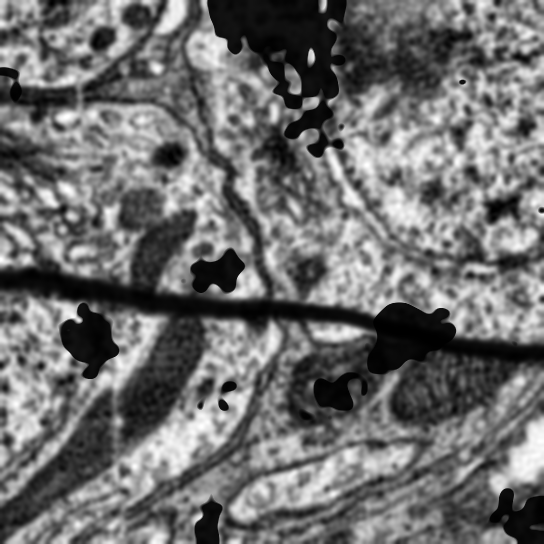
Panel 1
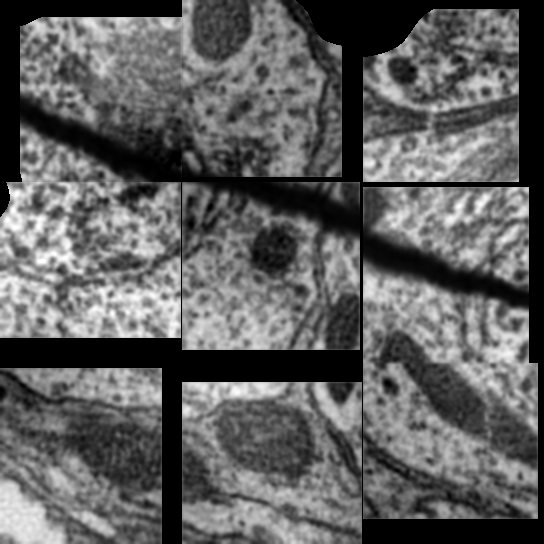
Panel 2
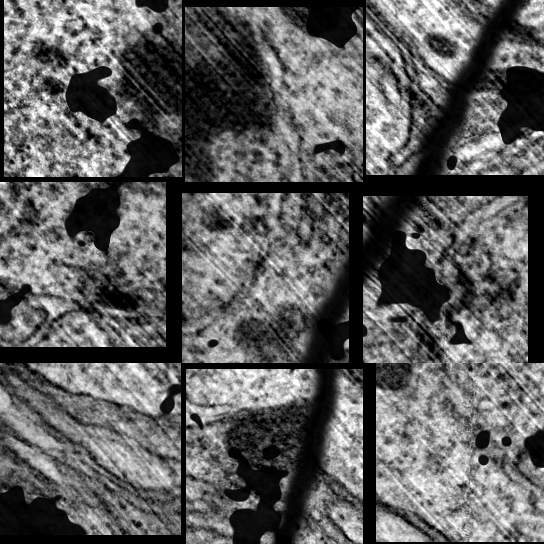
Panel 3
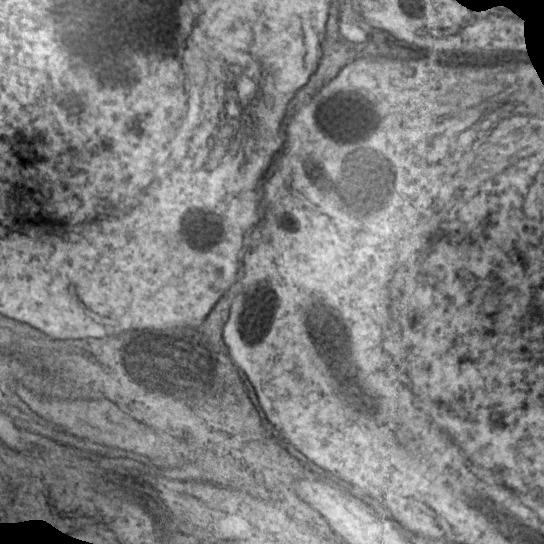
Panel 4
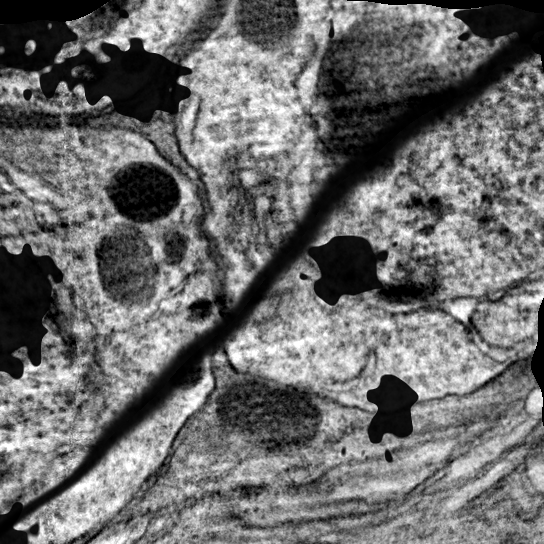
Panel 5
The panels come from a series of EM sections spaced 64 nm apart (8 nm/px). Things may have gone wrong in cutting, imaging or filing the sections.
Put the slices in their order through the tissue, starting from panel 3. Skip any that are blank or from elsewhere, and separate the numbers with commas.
3, 5, 4, 2, 1

